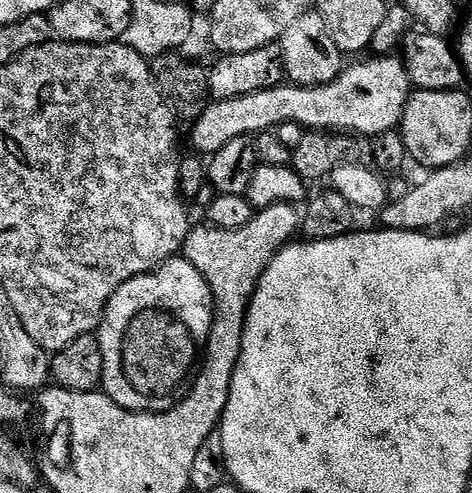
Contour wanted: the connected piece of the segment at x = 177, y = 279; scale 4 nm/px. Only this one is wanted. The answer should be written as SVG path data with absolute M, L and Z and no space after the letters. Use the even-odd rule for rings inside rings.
M182 255L172 257L151 273L129 279L129 283L109 299L103 322L97 330L103 360L102 392L111 397L113 403L135 413L164 413L166 409L172 409L177 394L188 384L197 365L197 341L195 345L191 329L210 329L212 308L211 292L205 279Z

